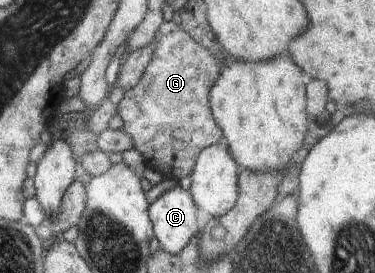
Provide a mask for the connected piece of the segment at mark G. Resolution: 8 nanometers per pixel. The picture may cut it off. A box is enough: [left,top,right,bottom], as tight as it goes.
[117,21,224,180]

